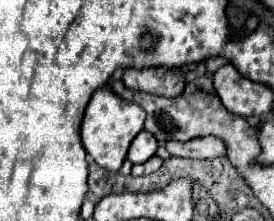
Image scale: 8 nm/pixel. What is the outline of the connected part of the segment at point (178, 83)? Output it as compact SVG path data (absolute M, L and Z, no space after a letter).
M129 68L125 70L123 84L129 90L175 98L183 94L185 74L181 70L167 70L167 68L145 68L141 72L135 68Z

